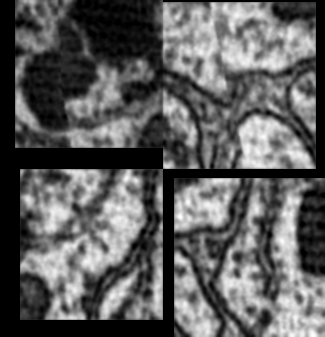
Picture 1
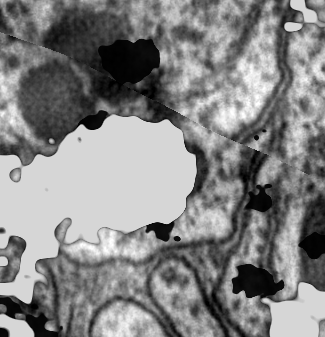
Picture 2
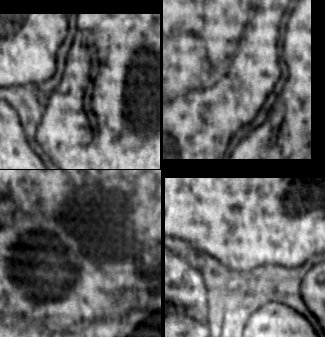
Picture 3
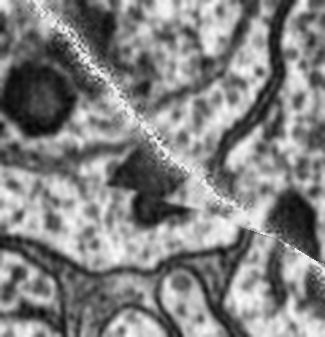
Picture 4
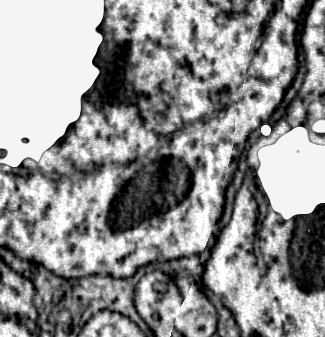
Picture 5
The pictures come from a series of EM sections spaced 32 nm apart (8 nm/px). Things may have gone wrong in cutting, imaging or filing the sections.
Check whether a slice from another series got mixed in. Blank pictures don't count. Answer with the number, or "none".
none

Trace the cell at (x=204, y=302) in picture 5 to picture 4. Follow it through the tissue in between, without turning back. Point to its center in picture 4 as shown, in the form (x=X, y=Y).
(x=183, y=297)

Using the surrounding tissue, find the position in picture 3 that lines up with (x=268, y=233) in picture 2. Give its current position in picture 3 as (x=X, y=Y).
(x=90, y=73)

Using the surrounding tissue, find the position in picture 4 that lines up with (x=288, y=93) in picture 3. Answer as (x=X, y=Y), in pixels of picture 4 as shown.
(x=282, y=91)

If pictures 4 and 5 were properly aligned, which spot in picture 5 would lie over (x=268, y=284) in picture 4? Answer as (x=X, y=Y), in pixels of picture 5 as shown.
(x=252, y=257)

